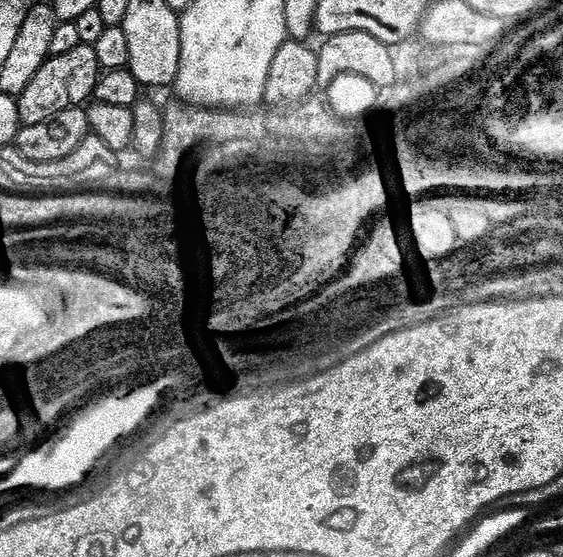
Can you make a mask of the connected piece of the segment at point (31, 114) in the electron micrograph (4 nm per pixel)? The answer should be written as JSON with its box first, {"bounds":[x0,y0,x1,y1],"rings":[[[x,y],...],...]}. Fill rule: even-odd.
{"bounds":[17,46,100,126],"rings":[[[77,46],[64,56],[52,56],[42,65],[40,72],[32,76],[32,84],[17,95],[18,111],[27,126],[40,124],[73,106],[89,103],[94,97],[94,89],[100,77],[100,67],[93,46]]]}

